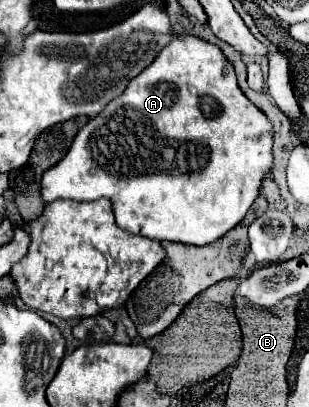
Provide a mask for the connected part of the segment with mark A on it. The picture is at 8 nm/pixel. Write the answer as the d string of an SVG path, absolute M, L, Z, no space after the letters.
M174 33L170 43L160 51L160 55L152 61L152 65L148 65L136 79L132 79L132 83L128 83L126 91L118 97L118 103L114 103L114 101L108 103L108 107L104 107L104 111L98 117L90 119L78 131L78 135L74 137L74 143L70 145L70 151L66 153L66 157L44 173L44 177L42 177L42 199L46 203L50 203L50 201L56 201L56 199L94 201L94 199L100 199L100 197L108 197L108 199L112 199L116 223L124 231L130 231L134 235L144 235L144 237L150 237L150 239L156 239L156 241L210 245L216 239L220 239L222 235L226 235L232 227L236 227L244 219L250 205L254 203L254 199L260 193L262 181L272 175L272 165L274 165L272 143L274 143L272 121L256 105L252 105L250 99L242 93L242 89L238 87L238 81L236 81L234 67L224 57L220 47L216 47L216 45L212 45L212 43L208 43L200 37L194 37L194 35L176 35Z

